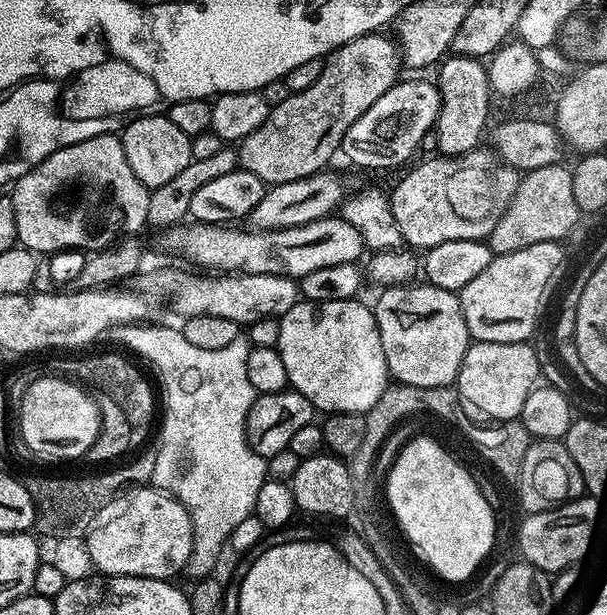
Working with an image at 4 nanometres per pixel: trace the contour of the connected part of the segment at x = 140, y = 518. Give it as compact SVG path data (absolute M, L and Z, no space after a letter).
M133 487L116 497L98 515L94 515L94 523L90 523L82 544L88 548L88 557L97 565L101 574L109 577L158 577L175 578L179 569L188 564L192 553L192 524L188 513L180 501L170 493L155 487Z

